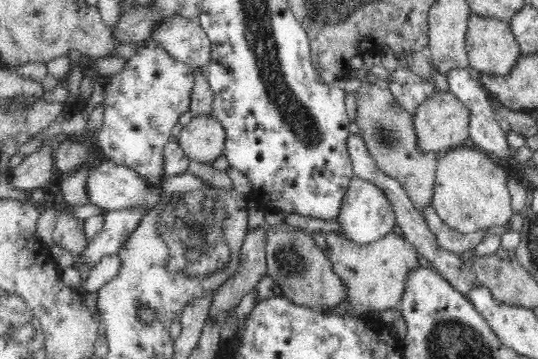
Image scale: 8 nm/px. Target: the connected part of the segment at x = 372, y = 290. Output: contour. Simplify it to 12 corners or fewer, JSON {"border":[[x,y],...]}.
{"border":[[393,231],[356,244],[328,236],[346,298],[326,314],[398,307],[416,247]]}

